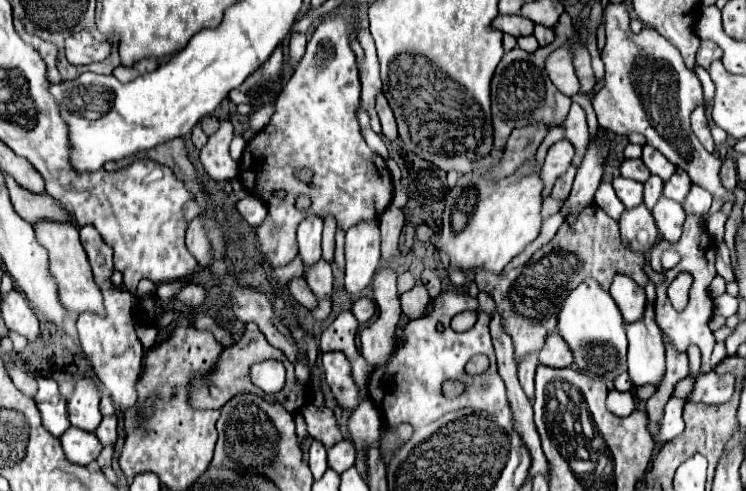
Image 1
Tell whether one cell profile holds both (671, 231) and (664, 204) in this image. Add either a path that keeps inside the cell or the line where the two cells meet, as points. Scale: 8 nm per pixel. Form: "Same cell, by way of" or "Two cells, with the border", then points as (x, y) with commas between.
Same cell, by way of (670, 219)

